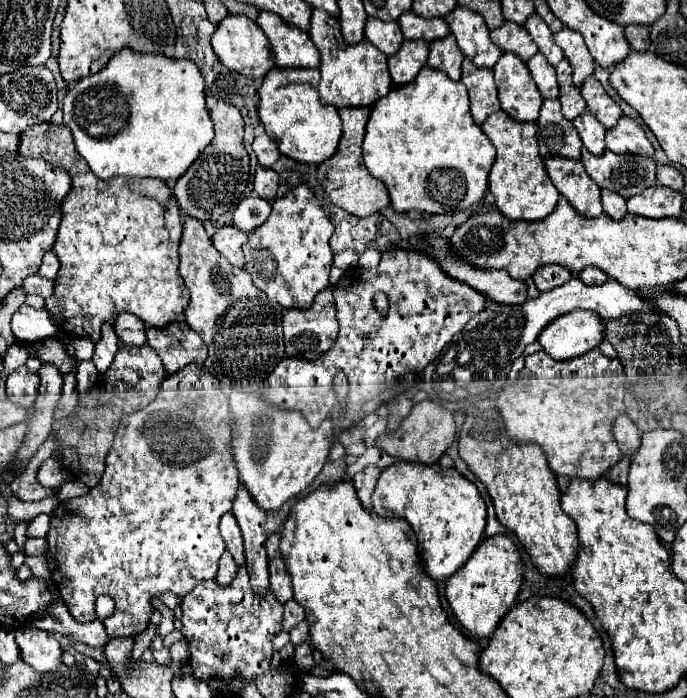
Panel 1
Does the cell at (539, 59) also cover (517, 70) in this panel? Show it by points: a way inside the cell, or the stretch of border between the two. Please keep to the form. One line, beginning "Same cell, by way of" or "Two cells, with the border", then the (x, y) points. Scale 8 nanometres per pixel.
Two cells, with the border (526, 62), (544, 100)

